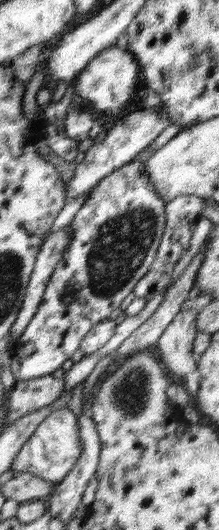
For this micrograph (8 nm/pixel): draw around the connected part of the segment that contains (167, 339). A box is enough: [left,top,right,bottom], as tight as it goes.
[157,309,198,380]

